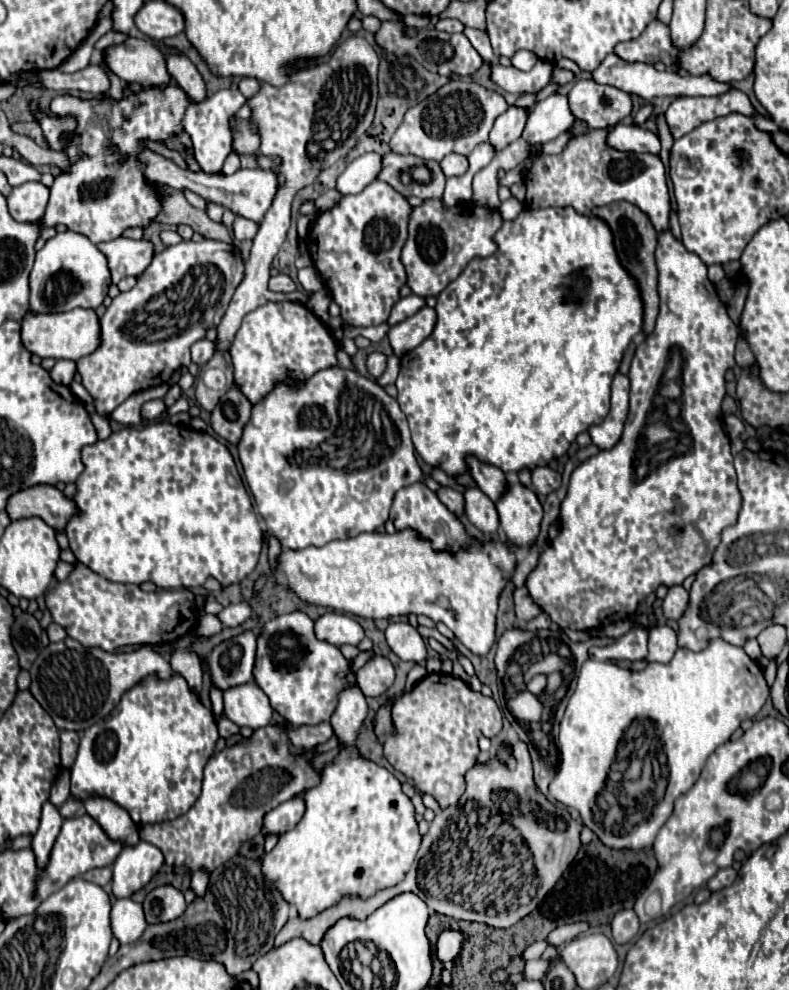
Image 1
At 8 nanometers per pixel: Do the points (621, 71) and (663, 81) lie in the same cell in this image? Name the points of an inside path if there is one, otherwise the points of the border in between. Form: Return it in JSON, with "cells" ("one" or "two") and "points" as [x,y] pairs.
{"cells":"one","points":[[649,80]]}

